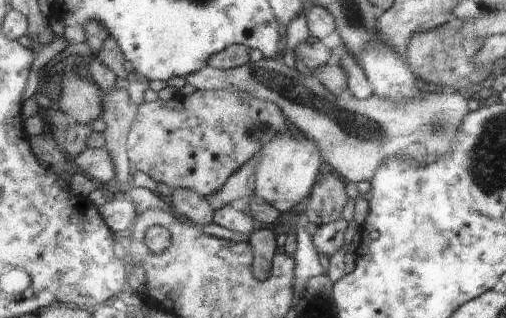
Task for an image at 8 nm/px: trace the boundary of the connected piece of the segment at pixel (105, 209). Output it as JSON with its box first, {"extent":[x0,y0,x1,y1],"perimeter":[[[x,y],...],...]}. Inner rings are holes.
{"extent":[100,193,137,231],"perimeter":[[[124,193],[108,196],[104,206],[100,208],[101,215],[105,219],[105,225],[109,231],[125,231],[133,225],[137,218],[137,212],[133,202],[131,202]]]}

